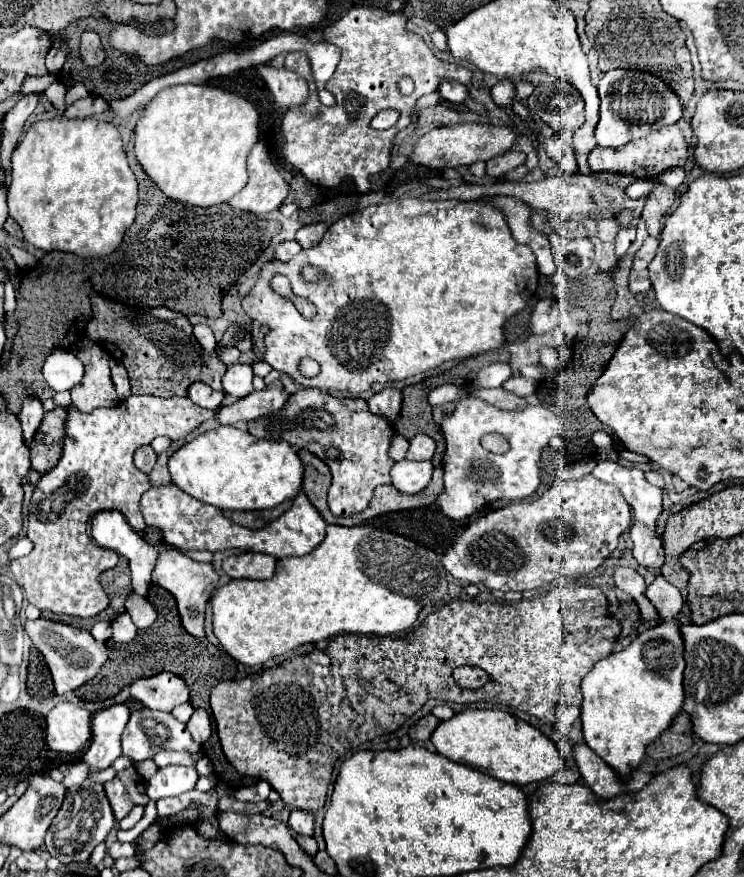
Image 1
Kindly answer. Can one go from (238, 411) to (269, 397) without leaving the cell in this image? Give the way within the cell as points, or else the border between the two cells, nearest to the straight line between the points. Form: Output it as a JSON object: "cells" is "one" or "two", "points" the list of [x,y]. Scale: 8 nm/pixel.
{"cells":"one","points":[[253,399]]}

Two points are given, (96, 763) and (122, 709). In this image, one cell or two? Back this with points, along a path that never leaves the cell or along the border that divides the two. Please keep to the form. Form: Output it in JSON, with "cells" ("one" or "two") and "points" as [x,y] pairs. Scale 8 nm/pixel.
{"cells":"one","points":[[107,757]]}

